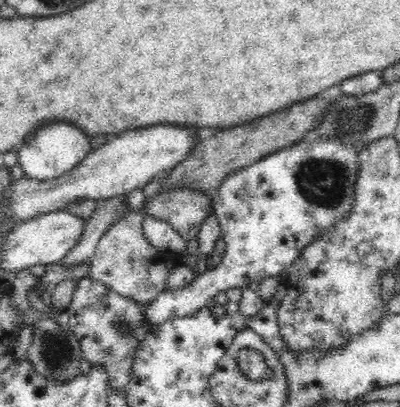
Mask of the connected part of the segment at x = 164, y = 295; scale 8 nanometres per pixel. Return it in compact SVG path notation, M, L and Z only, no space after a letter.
M339 137L297 142L228 175L222 185L209 194L220 224L221 237L226 242L220 263L215 268L208 268L203 274L198 273L187 286L160 293L147 305L144 313L146 320L152 327L156 327L165 321L192 315L207 307L208 301L220 291L226 292L232 287L244 289L253 281L261 282L266 277L277 276L284 269L288 269L316 236L332 229L334 223L338 223L340 219L352 215L355 198L353 189L359 170L358 157L359 145L348 146Z

